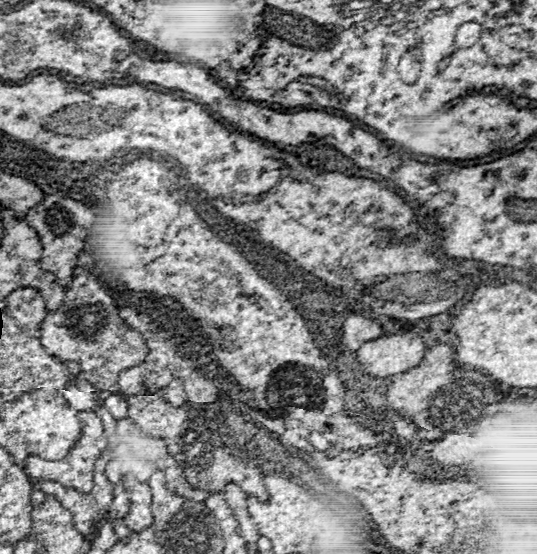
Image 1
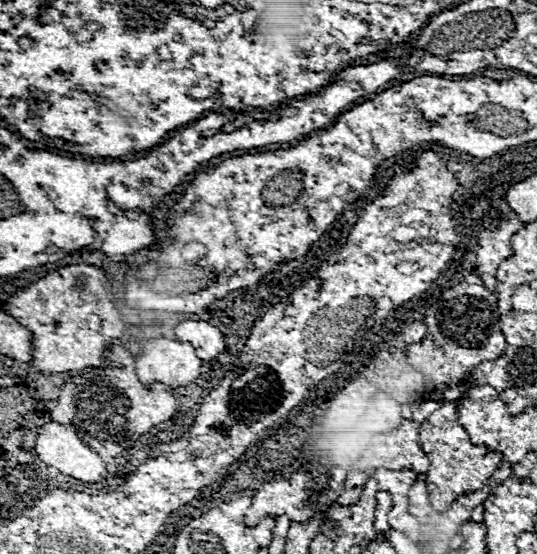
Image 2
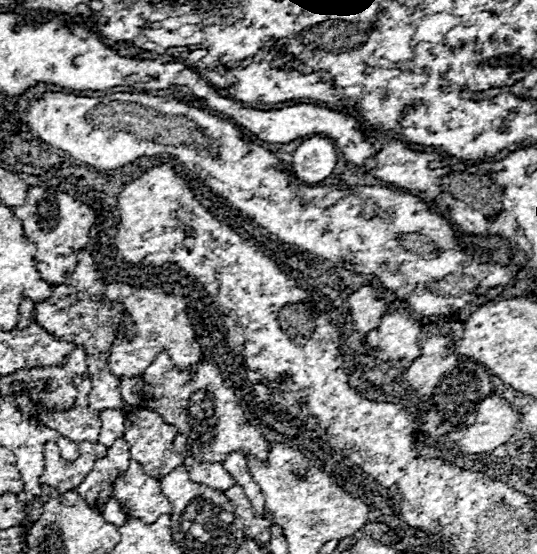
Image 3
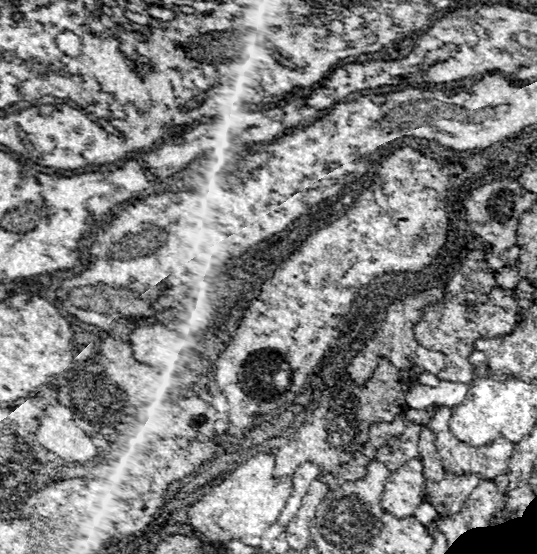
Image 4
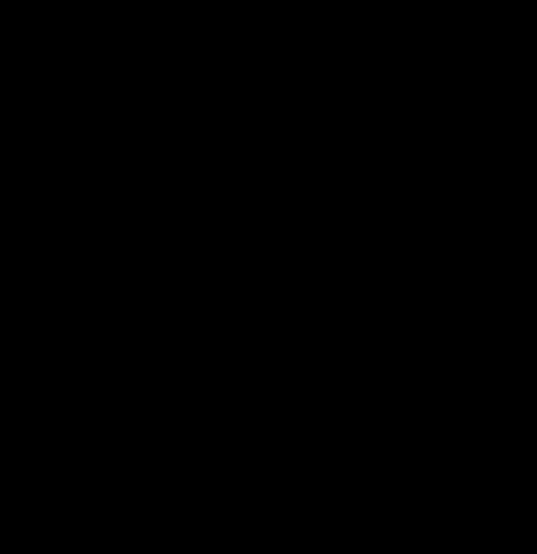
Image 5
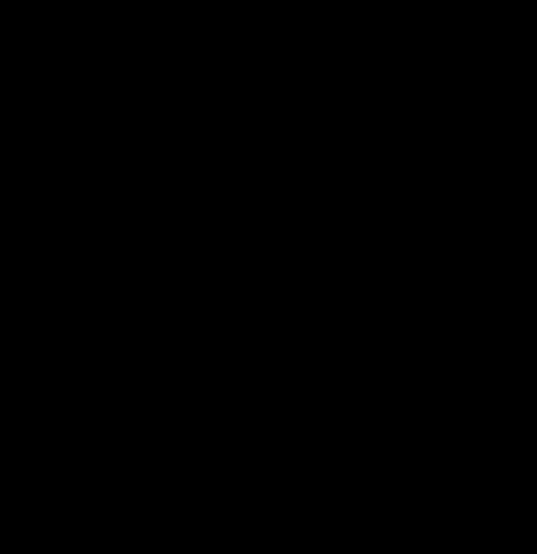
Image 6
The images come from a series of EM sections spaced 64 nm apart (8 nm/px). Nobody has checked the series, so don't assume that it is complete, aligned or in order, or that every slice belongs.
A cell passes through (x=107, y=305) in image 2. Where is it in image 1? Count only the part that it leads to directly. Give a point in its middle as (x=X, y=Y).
(x=506, y=330)

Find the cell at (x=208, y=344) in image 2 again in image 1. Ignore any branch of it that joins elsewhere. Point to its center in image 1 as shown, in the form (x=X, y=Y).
(x=357, y=329)

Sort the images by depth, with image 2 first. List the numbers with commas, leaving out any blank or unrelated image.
2, 1, 4, 3

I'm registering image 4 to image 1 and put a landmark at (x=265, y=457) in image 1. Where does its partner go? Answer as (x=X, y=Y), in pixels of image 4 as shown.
(x=270, y=447)

